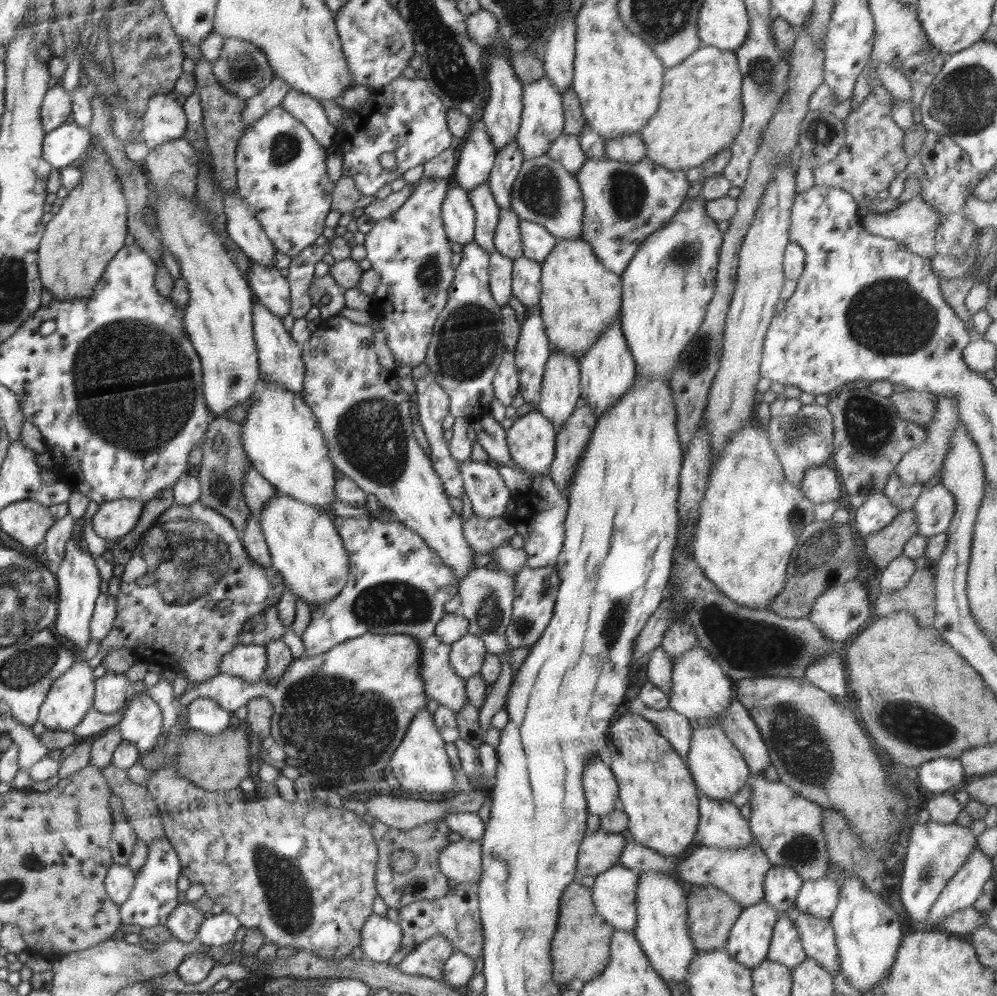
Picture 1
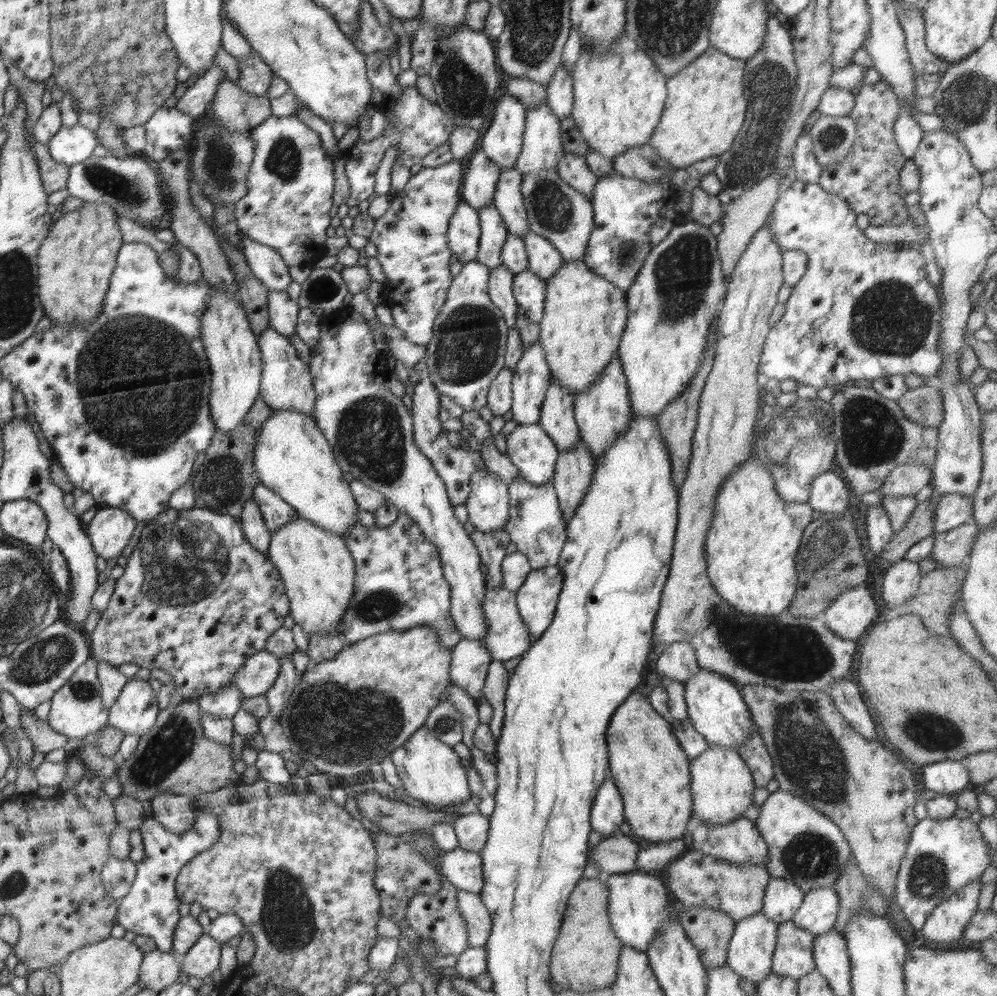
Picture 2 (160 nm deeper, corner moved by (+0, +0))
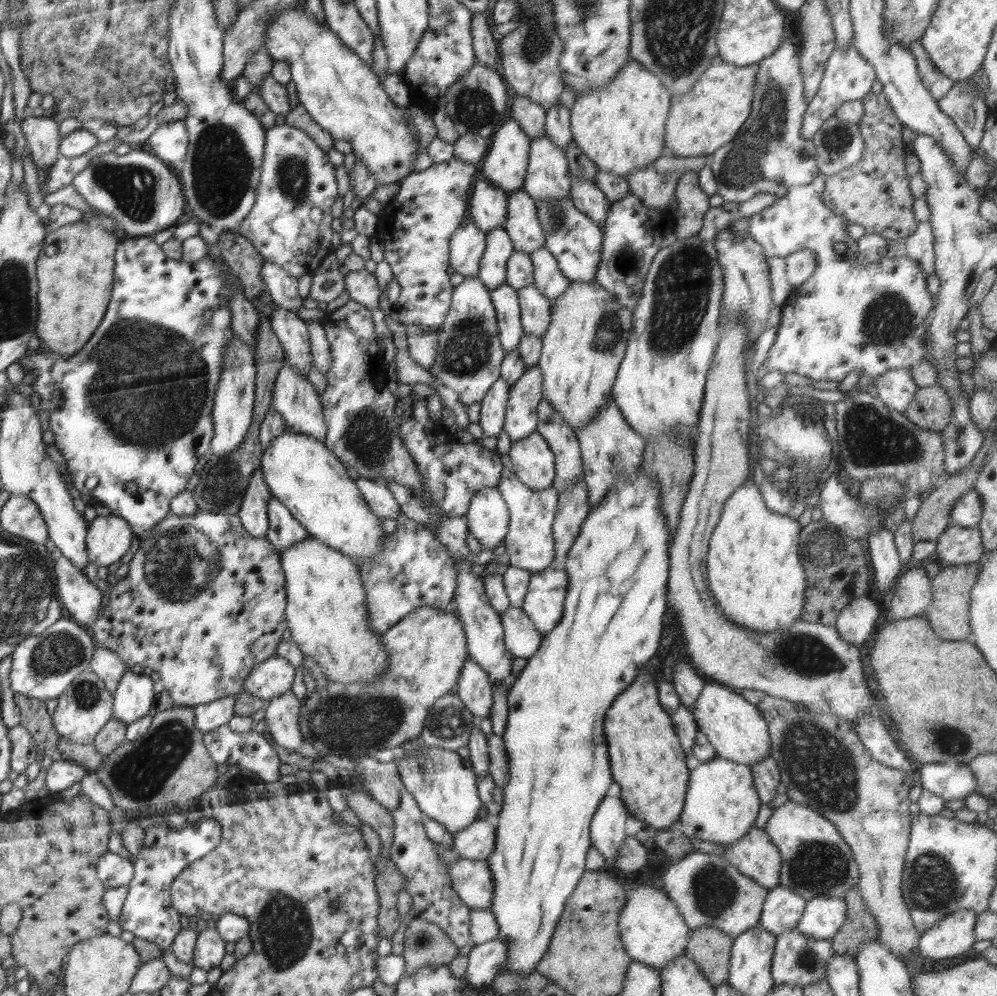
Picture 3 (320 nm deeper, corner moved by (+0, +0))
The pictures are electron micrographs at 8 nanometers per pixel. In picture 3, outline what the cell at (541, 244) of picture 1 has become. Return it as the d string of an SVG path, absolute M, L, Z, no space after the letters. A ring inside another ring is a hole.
M544 246L530 254L535 287L551 302L566 292L570 279L561 273L554 255Z

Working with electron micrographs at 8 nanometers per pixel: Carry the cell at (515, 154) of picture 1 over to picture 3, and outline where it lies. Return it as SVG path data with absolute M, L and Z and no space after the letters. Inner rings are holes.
M523 188L506 191L506 196L506 223L503 224L503 227L509 234L509 239L513 242L514 250L530 255L546 244L544 229L540 226L538 216L536 216L537 206L535 205L535 200Z

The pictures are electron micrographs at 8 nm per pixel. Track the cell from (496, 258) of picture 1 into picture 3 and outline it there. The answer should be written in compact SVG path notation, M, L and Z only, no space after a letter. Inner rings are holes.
M505 282L492 290L490 296L497 316L499 341L506 355L517 348L524 335L517 290Z

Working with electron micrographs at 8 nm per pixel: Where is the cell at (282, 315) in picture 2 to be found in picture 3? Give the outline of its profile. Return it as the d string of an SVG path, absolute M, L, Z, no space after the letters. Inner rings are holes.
M275 306L270 322L285 352L285 360L307 378L310 365L313 364L307 322L296 312L281 306Z

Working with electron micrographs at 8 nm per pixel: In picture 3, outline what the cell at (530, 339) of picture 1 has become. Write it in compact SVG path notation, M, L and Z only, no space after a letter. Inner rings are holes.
M527 366L523 377L509 393L503 429L514 443L537 430L537 406L543 399L540 367Z

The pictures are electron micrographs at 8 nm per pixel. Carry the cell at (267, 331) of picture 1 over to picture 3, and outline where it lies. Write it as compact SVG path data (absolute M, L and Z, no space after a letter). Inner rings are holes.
M285 358L273 388L271 406L282 416L285 427L296 431L296 433L314 436L316 441L324 443L326 424L324 424L323 406L319 394L312 386L312 383L303 374L297 372Z

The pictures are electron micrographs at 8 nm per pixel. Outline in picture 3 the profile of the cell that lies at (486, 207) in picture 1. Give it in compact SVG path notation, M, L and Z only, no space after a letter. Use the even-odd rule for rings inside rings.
M503 226L486 232L485 251L480 259L479 279L492 291L505 283L507 262L514 251L513 242Z

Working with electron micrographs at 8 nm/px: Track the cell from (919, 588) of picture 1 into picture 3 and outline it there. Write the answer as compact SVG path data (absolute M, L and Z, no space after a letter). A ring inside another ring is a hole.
M978 561L958 566L942 566L941 571L931 580L933 599L922 616L928 619L932 630L940 638L950 641L972 639L972 629L969 623L970 595L980 574L980 566L981 562Z

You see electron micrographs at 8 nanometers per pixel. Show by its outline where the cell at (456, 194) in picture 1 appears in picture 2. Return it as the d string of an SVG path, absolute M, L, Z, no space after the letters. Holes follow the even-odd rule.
M461 199L450 219L447 239L451 254L456 254L462 264L477 260L480 233L478 211Z

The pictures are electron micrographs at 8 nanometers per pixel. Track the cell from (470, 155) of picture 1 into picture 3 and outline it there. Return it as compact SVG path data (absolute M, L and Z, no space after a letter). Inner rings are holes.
M481 176L471 189L468 216L482 232L490 232L506 223L507 196L495 184Z

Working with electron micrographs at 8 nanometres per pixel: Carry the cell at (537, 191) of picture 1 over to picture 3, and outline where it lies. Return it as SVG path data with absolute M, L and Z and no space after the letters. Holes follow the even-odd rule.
M570 198L535 200L536 216L544 229L545 247L556 258L561 273L570 282L593 282L601 261L603 230L588 216L577 210Z

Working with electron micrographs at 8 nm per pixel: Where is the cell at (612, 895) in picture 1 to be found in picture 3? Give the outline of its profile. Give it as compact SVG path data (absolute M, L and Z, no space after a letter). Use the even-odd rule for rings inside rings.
M638 881L637 884L627 888L626 905L618 916L618 930L625 952L631 960L646 963L648 967L662 971L666 964L676 961L680 955L685 954L690 934L689 927L662 888Z

